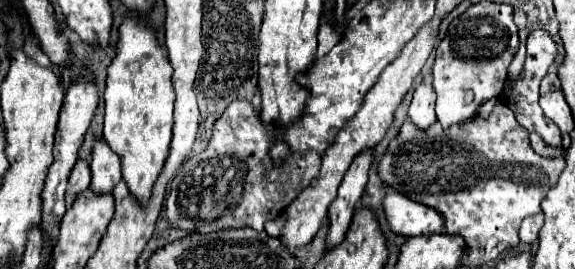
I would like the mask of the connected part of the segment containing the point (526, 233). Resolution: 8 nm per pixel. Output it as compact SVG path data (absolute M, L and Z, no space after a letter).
M542 213L526 217L522 227L520 227L520 241L524 241L524 243L536 241L538 239L538 231L542 229L542 223L544 223L544 215Z

